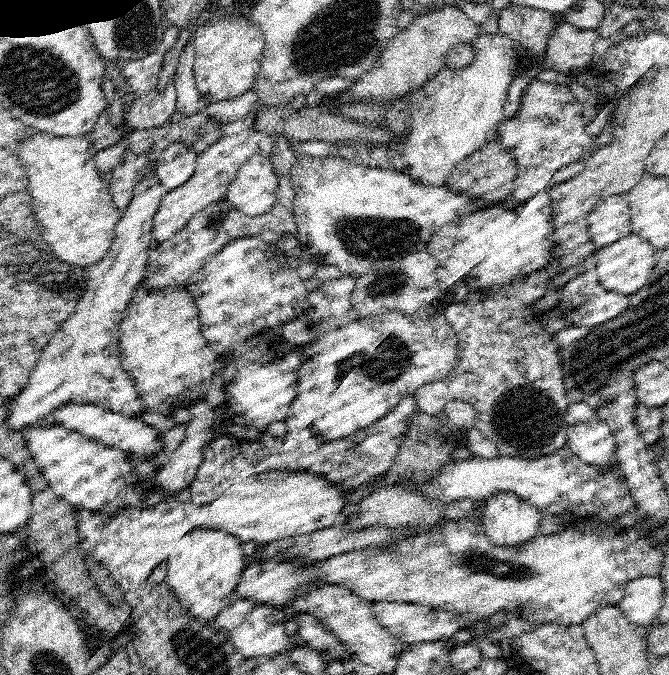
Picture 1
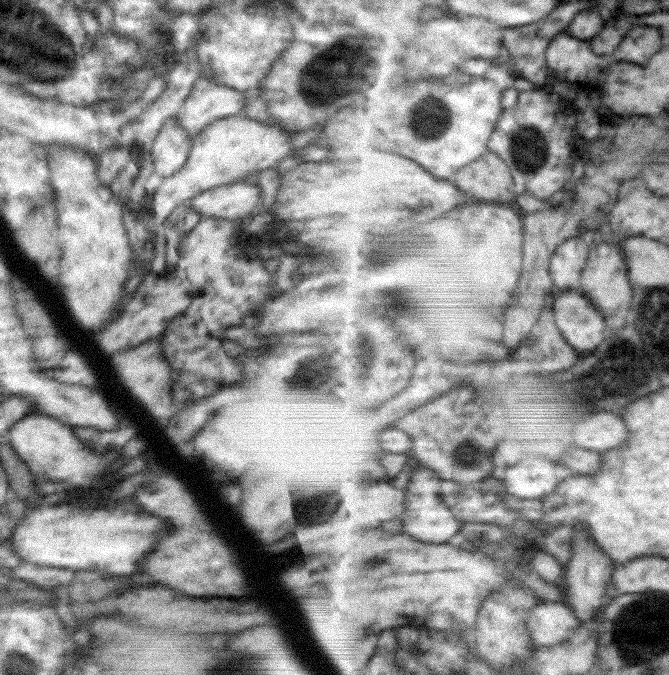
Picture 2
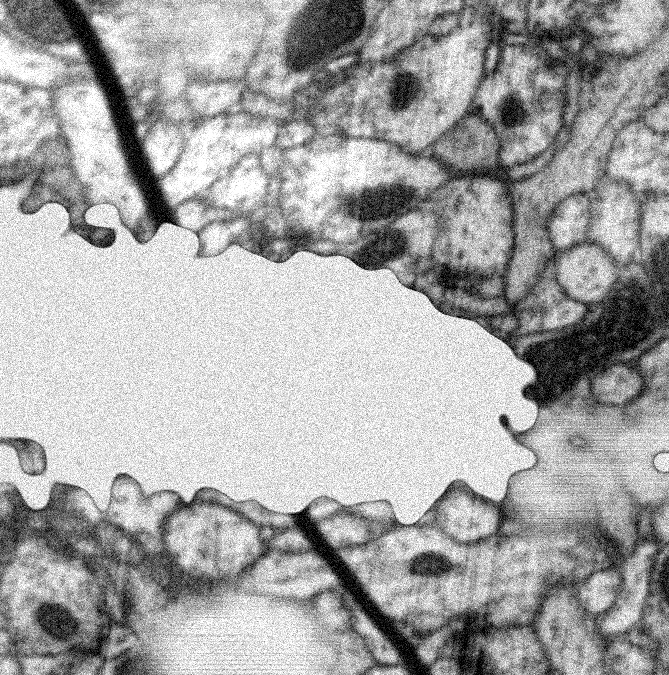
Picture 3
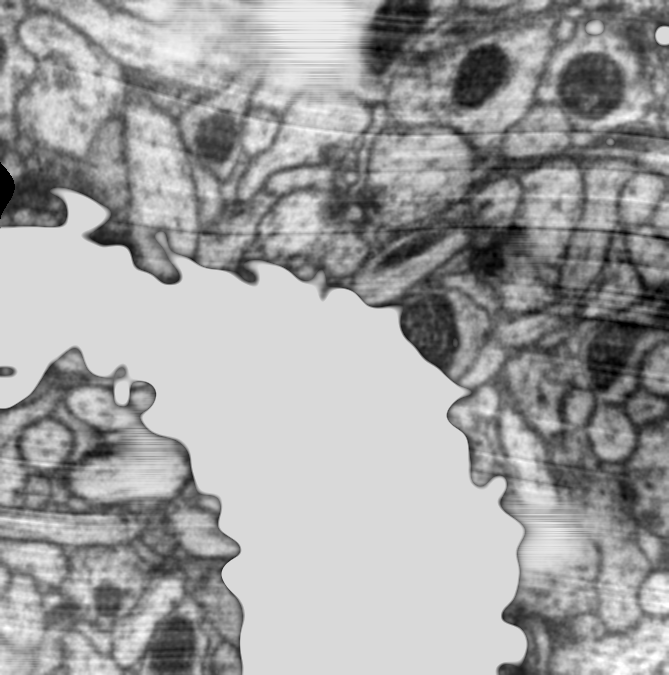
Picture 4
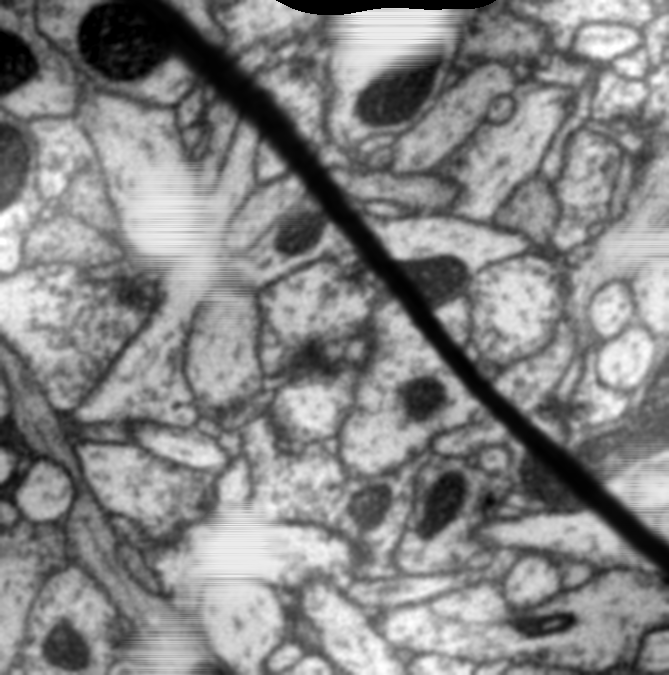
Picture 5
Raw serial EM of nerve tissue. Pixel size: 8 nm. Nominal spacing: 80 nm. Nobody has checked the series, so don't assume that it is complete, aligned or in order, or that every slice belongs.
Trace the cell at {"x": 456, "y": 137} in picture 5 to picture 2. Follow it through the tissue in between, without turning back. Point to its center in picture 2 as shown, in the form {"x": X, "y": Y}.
{"x": 444, "y": 46}

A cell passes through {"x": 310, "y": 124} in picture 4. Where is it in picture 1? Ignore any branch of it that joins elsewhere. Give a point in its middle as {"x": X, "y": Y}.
{"x": 215, "y": 169}

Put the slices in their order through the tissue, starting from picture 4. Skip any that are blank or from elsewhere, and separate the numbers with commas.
4, 2, 3, 1, 5

